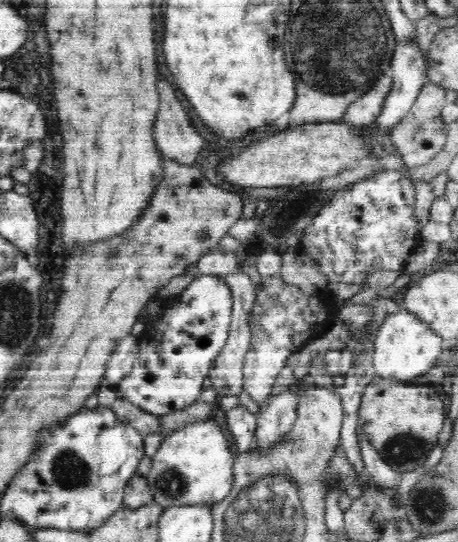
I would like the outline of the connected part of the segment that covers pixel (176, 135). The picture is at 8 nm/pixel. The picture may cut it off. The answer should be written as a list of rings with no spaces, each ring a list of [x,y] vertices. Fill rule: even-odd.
[[[159,74],[158,80],[156,80],[159,107],[153,124],[153,137],[157,150],[161,152],[162,156],[168,156],[168,159],[173,159],[178,164],[194,164],[196,158],[204,150],[204,138],[194,129],[191,119],[188,118],[188,112],[184,110],[182,102],[176,98],[176,92],[172,90],[172,84],[162,78],[162,75]]]

